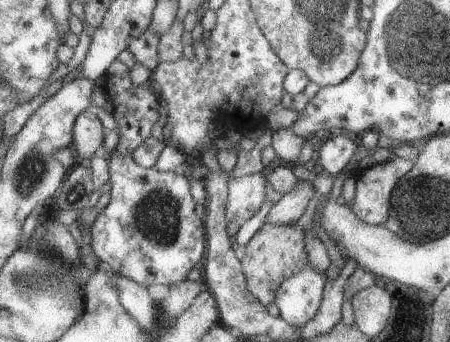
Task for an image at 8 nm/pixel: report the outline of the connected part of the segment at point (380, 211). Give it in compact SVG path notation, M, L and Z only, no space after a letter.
M396 157L393 162L375 164L360 169L355 176L354 198L347 203L359 220L383 226L389 216L389 199L395 182L413 166L409 160Z

